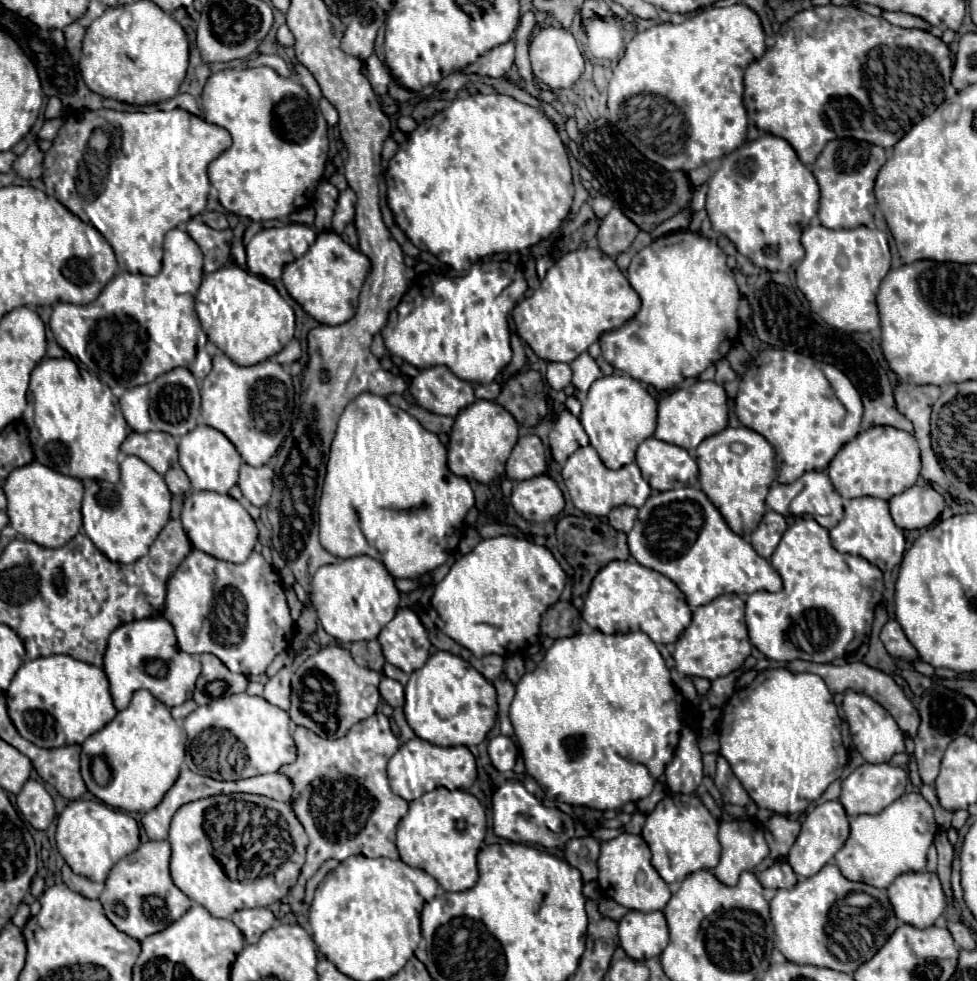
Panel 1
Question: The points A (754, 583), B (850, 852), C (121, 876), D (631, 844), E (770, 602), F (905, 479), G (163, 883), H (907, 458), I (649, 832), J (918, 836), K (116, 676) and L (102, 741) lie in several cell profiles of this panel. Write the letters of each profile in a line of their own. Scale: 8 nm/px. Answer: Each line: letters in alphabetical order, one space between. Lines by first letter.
A
B J
C G
D
E
F H
I
K
L

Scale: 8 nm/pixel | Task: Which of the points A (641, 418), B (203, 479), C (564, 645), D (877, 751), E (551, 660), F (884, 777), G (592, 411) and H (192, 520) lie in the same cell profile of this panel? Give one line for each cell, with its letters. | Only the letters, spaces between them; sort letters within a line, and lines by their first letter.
A G
B
C E
D
F
H

